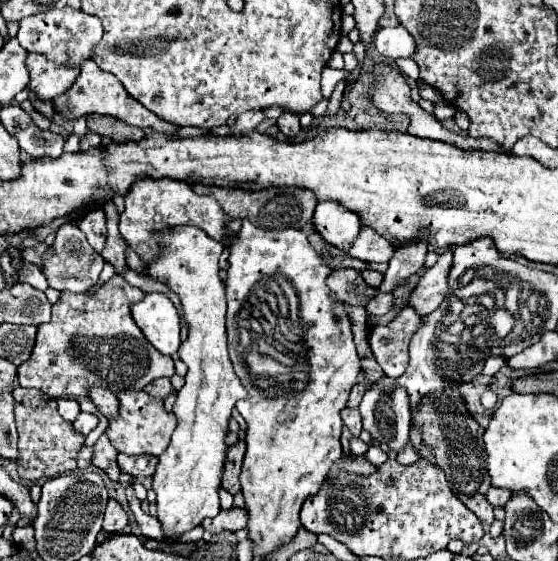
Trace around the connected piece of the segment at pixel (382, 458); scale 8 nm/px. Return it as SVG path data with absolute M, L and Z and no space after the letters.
M371 446L365 453L365 457L375 466L383 464L388 459L387 453L381 450L380 447Z

